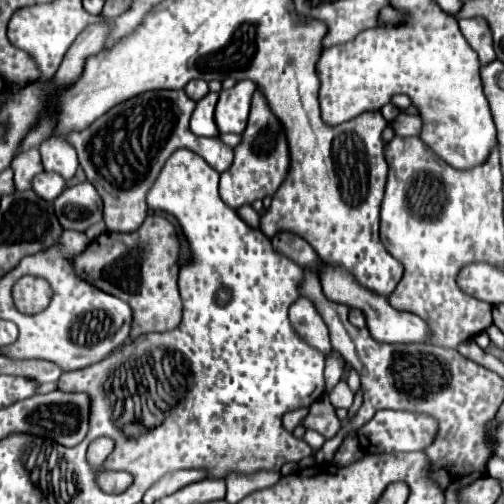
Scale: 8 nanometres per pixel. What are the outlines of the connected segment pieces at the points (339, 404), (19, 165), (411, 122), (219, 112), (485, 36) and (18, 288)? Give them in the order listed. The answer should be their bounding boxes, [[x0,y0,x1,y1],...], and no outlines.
[[330,382,354,408],[10,150,44,192],[390,112,422,136],[216,80,256,134],[458,18,496,66],[14,276,50,314]]

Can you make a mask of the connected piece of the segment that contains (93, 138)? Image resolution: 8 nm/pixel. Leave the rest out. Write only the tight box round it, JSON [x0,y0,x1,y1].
[64,90,232,232]

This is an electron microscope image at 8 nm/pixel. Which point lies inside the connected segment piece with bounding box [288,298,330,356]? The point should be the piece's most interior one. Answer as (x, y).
(304, 318)

